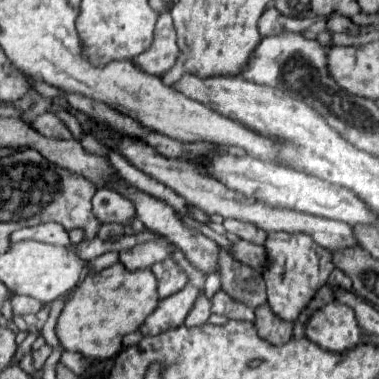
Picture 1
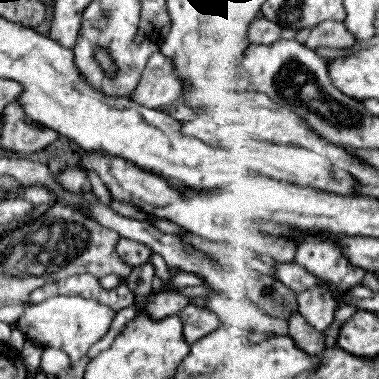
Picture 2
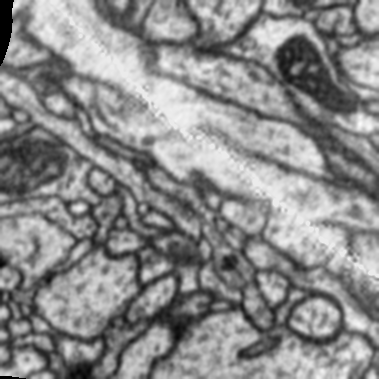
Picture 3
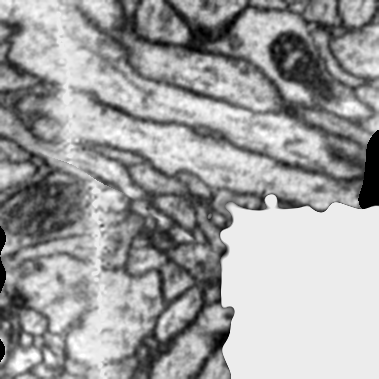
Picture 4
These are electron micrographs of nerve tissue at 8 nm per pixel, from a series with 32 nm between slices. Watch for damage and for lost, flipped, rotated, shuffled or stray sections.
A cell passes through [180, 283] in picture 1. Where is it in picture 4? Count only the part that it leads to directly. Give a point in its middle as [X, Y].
[177, 281]

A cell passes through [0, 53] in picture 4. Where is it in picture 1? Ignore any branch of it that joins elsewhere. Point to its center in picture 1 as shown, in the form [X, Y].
[0, 82]

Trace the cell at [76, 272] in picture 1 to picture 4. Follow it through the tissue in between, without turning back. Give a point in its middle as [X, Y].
[58, 286]

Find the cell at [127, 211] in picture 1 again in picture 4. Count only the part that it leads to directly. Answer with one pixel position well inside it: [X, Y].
[113, 199]

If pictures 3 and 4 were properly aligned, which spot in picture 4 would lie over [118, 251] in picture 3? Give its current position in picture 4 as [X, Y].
[140, 268]

